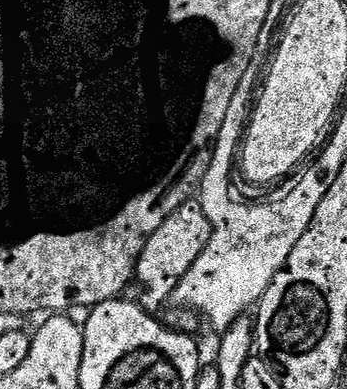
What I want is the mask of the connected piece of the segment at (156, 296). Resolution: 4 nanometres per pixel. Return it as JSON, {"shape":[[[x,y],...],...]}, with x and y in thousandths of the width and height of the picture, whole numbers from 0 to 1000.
{"shape":[[[571,517],[524,522],[507,542],[418,620],[389,684],[389,717],[412,735],[406,779],[421,797],[458,805],[504,756],[504,735],[545,702],[556,671],[579,661],[591,630],[602,630],[608,571],[591,558],[591,540]]]}

